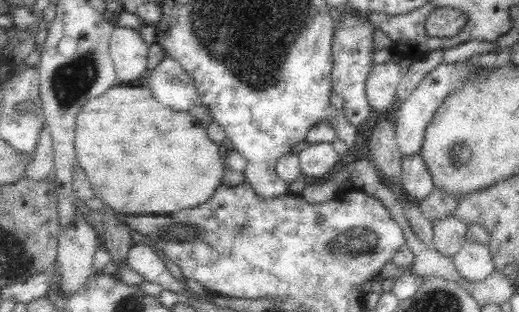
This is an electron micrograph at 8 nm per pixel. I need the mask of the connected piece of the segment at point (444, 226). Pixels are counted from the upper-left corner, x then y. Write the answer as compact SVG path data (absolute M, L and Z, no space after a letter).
M452 213L434 220L432 225L434 228L433 248L441 256L453 259L455 254L461 250L461 245L467 241L465 235L468 233L465 223Z

